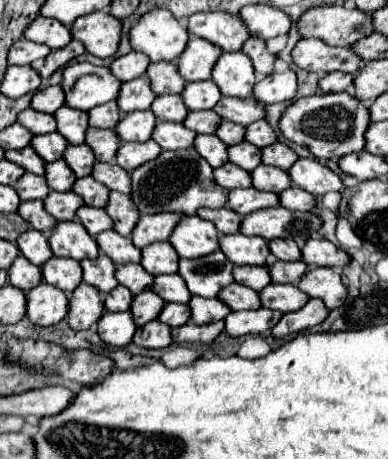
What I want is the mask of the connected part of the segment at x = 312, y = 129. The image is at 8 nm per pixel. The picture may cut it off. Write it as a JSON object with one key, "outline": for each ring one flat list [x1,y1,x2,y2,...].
{"outline":[[320,93,292,103,280,119,280,131,294,143,306,145,316,159,340,159,366,147,370,111,350,93]]}

